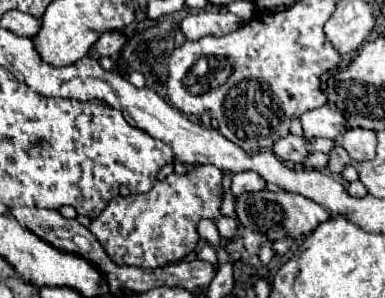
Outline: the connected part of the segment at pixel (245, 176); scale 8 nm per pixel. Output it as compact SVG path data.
M243 171L243 173L237 173L235 177L233 177L233 185L231 185L231 189L233 189L233 193L239 197L241 193L245 193L245 191L249 191L249 193L253 193L253 191L261 191L261 189L265 189L265 179L259 175L259 173L255 173L255 171Z

